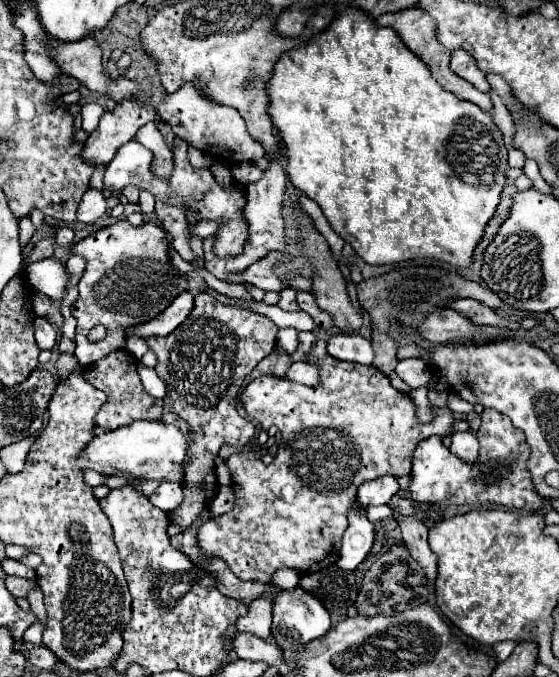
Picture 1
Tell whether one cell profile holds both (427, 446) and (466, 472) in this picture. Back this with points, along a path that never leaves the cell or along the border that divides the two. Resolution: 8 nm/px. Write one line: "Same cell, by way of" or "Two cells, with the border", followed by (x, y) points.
Same cell, by way of (460, 476)

